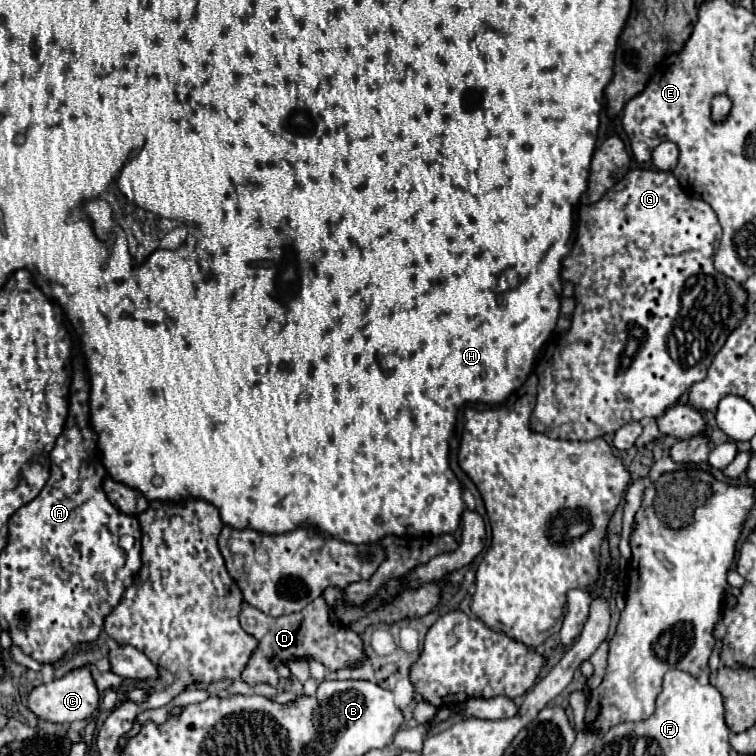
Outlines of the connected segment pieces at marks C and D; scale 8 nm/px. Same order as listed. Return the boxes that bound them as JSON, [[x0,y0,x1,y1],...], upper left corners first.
[[28,668,100,724],[240,596,366,686]]

